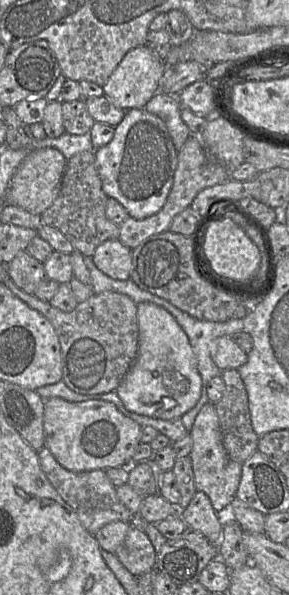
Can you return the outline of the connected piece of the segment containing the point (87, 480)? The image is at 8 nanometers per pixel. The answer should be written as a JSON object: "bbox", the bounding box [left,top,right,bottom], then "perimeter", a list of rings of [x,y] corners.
{"bbox":[38,446,137,535],"perimeter":[[[44,446],[38,452],[39,463],[46,477],[61,498],[76,513],[85,529],[95,535],[103,526],[114,521],[136,523],[137,519],[118,499],[116,486],[106,475],[105,469],[74,472],[64,468]]]}

